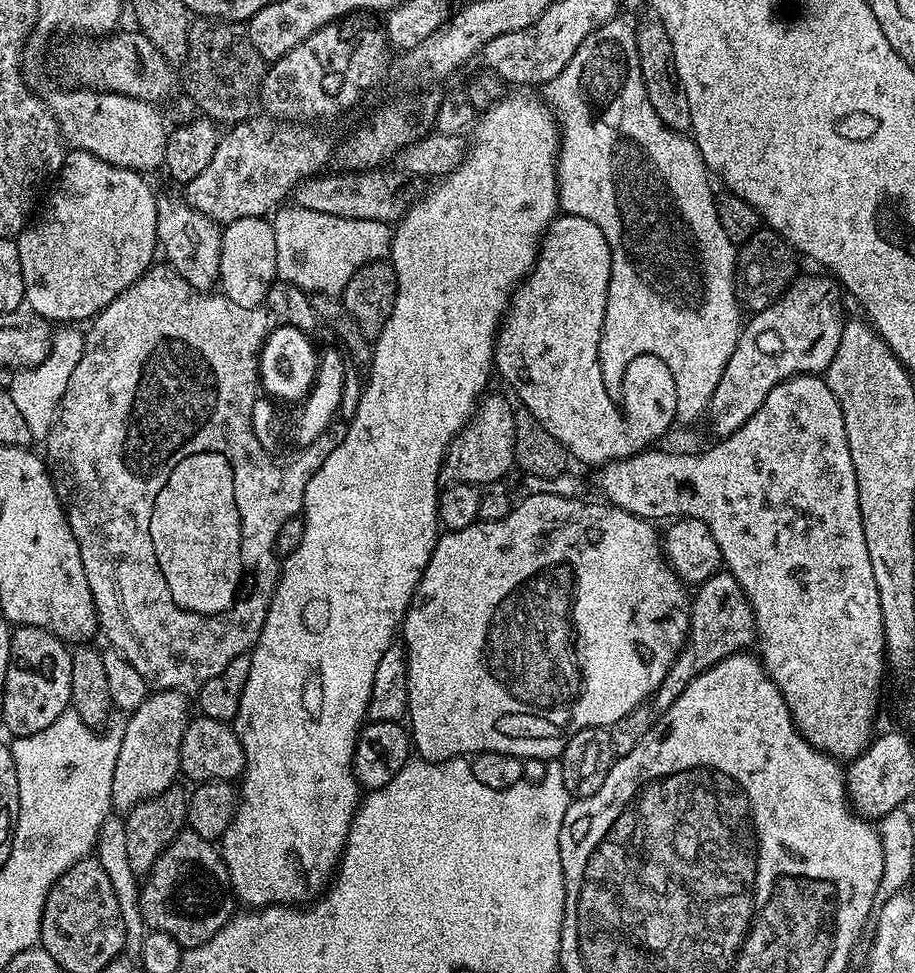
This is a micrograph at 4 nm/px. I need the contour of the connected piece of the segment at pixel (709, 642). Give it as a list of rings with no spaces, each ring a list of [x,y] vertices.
[[[726,570],[706,578],[695,589],[690,600],[688,639],[684,641],[670,670],[666,670],[666,678],[662,678],[658,690],[651,697],[651,707],[657,713],[665,712],[699,672],[705,672],[710,666],[730,656],[741,655],[745,650],[751,649],[748,647],[753,647],[755,639],[754,614],[742,586],[738,586],[738,582]]]

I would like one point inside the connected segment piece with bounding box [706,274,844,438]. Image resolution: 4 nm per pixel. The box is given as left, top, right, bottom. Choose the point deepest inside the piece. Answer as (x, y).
(797, 335)

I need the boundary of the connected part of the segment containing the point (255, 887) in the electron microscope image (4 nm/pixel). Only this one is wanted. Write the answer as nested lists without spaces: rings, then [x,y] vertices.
[[[528,90],[513,92],[516,92],[513,96],[512,93],[506,94],[494,107],[479,113],[470,129],[472,141],[467,141],[460,165],[443,177],[437,183],[440,185],[425,200],[417,199],[395,225],[390,245],[390,263],[396,271],[396,301],[386,326],[382,326],[382,330],[374,337],[372,364],[366,372],[368,384],[366,380],[354,418],[347,421],[346,438],[338,442],[338,450],[334,450],[330,458],[318,466],[310,482],[306,482],[302,542],[294,554],[283,557],[280,580],[272,595],[264,628],[250,653],[250,678],[246,678],[246,690],[242,690],[242,702],[234,721],[236,737],[238,742],[242,742],[244,751],[244,774],[238,788],[234,822],[230,822],[218,847],[220,855],[224,857],[224,865],[228,867],[231,889],[237,901],[252,910],[267,908],[269,904],[307,906],[332,883],[340,866],[344,843],[362,799],[362,789],[352,769],[356,738],[368,712],[370,690],[374,686],[374,670],[378,670],[382,654],[393,647],[395,640],[392,639],[395,636],[397,639],[398,629],[403,625],[408,605],[412,603],[412,595],[416,593],[418,582],[426,570],[426,562],[430,562],[430,554],[438,539],[436,484],[441,483],[440,468],[444,465],[444,457],[448,455],[452,440],[468,425],[468,419],[476,411],[478,401],[485,395],[488,375],[493,375],[494,372],[496,334],[505,319],[508,305],[512,303],[512,293],[532,271],[544,231],[558,215],[560,199],[556,185],[556,162],[560,155],[560,126],[552,109],[541,97],[539,100],[538,97],[531,96],[528,93],[531,91]]]

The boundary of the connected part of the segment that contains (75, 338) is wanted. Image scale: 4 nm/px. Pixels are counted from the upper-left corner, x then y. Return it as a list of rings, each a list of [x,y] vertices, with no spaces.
[[[64,326],[52,337],[52,348],[42,363],[33,368],[17,371],[10,383],[10,391],[14,403],[22,418],[26,418],[26,426],[30,426],[33,438],[47,438],[56,420],[56,411],[60,409],[62,394],[66,394],[66,382],[70,382],[70,374],[74,374],[74,366],[78,366],[78,358],[82,358],[84,349],[84,332],[76,326]]]

